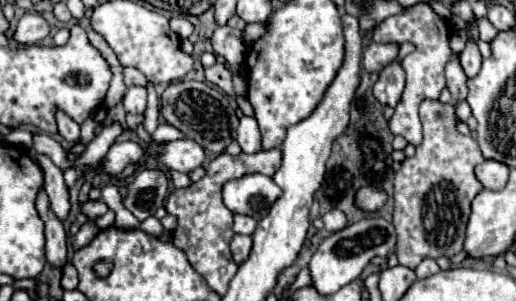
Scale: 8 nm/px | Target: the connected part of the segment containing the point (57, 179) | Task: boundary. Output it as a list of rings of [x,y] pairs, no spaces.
[[[29,149],[29,153],[31,157],[35,157],[35,161],[39,161],[39,165],[43,165],[43,173],[45,173],[43,191],[49,195],[51,211],[57,215],[59,221],[65,221],[69,217],[71,203],[69,203],[69,189],[63,181],[63,171],[47,155],[39,155],[33,149]]]

